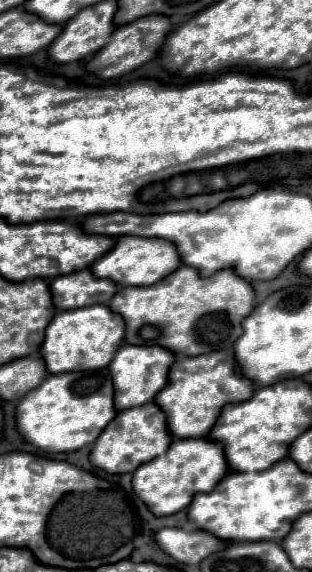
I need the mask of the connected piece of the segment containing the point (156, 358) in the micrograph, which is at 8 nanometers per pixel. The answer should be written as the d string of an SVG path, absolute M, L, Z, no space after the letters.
M122 344L108 364L108 372L112 374L114 384L114 406L116 410L126 410L132 406L142 406L144 402L154 400L154 396L166 386L168 368L172 366L174 356L162 346L130 346Z

